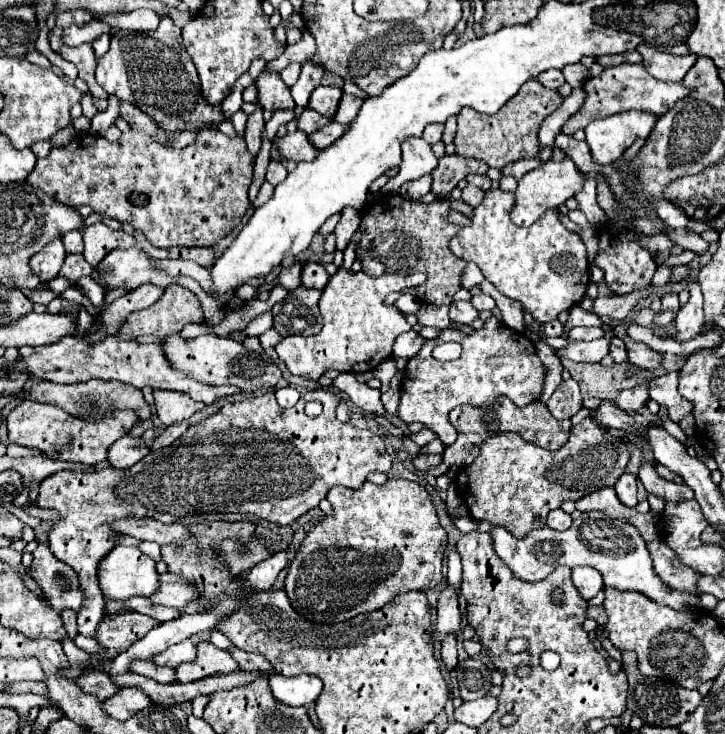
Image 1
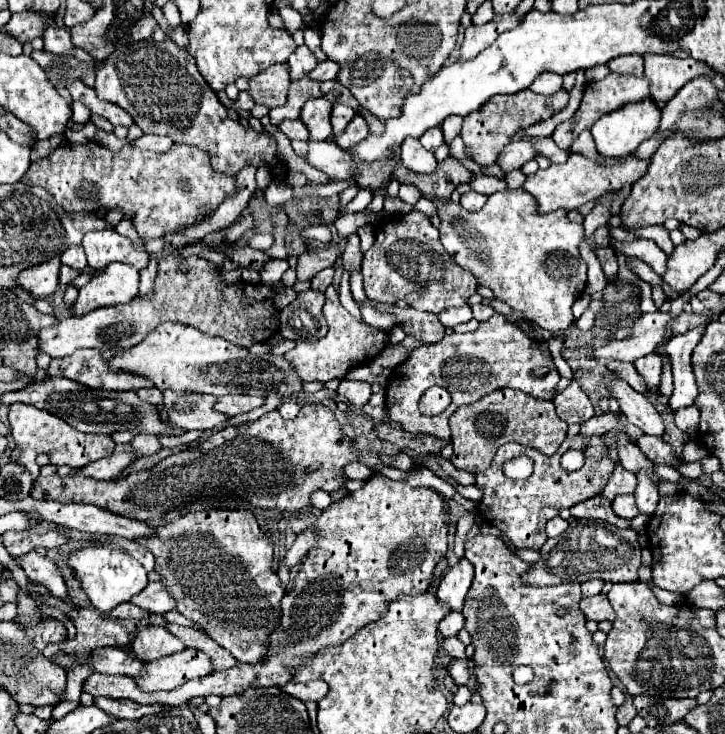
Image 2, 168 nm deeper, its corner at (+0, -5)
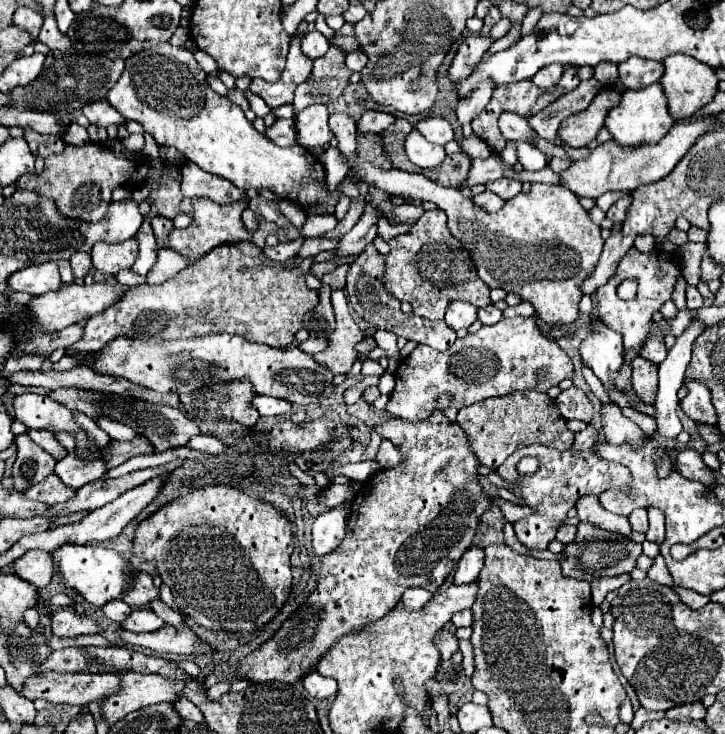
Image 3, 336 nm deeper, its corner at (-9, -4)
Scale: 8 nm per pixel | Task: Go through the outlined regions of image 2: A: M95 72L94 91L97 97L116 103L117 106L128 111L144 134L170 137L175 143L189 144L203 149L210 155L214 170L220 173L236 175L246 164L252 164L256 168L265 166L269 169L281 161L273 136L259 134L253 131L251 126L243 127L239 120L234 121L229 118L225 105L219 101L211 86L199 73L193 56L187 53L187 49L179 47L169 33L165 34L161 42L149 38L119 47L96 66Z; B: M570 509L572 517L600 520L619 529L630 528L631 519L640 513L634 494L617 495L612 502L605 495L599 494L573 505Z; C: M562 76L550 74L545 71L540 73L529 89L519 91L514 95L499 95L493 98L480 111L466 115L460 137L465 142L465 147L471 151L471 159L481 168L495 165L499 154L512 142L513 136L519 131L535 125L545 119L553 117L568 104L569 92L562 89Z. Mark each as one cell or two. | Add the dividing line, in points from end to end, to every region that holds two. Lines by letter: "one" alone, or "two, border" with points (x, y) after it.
A: one
B: two, border (612, 502), (612, 510), (617, 515), (630, 520)
C: two, border (561, 88), (546, 95), (529, 89)

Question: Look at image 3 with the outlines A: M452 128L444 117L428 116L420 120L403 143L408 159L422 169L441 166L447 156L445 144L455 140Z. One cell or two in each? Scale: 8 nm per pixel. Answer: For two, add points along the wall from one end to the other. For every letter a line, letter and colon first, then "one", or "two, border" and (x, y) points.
A: two, border (413, 129), (415, 128), (430, 141), (444, 146)

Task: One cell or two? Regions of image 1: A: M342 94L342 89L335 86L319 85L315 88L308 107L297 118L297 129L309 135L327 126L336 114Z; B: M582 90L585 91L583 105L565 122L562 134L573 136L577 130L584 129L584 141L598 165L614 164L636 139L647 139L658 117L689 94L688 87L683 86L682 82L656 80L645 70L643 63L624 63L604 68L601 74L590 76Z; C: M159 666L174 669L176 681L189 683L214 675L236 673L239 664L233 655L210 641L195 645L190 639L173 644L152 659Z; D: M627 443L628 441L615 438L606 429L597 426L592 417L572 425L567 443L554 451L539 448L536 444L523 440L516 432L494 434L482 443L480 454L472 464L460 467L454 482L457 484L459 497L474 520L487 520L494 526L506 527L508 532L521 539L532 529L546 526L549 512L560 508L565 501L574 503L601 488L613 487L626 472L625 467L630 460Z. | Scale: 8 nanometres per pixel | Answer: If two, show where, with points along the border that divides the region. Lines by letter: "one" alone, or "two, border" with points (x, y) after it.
A: two, border (307, 107), (322, 115), (331, 117)
B: two, border (657, 117), (643, 109), (631, 109), (595, 119), (583, 128)
C: two, border (196, 645), (194, 647), (195, 656), (190, 661), (184, 661), (173, 668)
D: one

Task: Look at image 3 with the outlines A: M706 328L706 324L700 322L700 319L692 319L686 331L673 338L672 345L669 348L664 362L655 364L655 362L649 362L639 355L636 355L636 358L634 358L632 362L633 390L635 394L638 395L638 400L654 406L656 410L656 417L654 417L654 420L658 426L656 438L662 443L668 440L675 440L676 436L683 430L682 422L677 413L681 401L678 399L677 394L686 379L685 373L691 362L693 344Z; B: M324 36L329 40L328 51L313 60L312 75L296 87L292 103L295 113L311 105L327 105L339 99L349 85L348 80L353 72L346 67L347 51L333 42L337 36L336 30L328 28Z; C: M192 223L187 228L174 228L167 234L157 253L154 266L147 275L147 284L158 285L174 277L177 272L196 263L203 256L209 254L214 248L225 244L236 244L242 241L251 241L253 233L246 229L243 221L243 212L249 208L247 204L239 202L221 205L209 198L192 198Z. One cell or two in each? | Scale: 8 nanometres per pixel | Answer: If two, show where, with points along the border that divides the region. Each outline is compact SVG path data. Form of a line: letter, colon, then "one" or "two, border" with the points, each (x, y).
A: two, border (659, 364), (658, 386), (653, 405)
B: one
C: two, border (163, 247), (177, 251), (187, 257), (191, 263)

